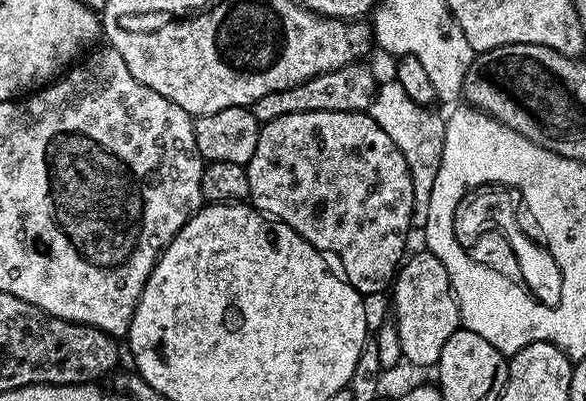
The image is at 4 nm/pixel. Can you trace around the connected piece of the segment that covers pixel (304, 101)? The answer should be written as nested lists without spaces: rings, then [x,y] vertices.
[[[359,59],[336,71],[316,75],[291,89],[276,91],[272,95],[264,95],[264,99],[256,99],[252,106],[256,119],[259,123],[265,123],[272,119],[280,119],[280,115],[307,113],[308,111],[367,112],[380,86],[380,81],[374,78],[373,71],[365,65],[366,63],[365,60]]]

